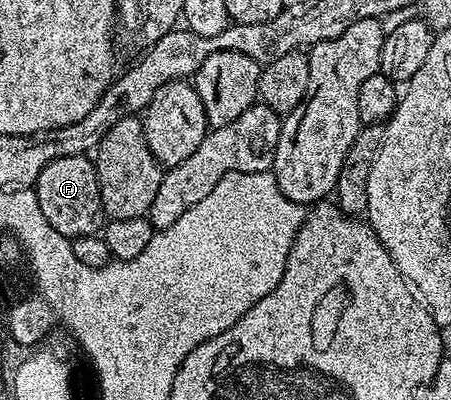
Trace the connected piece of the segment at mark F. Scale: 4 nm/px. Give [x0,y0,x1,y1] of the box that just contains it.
[33,155,105,240]

